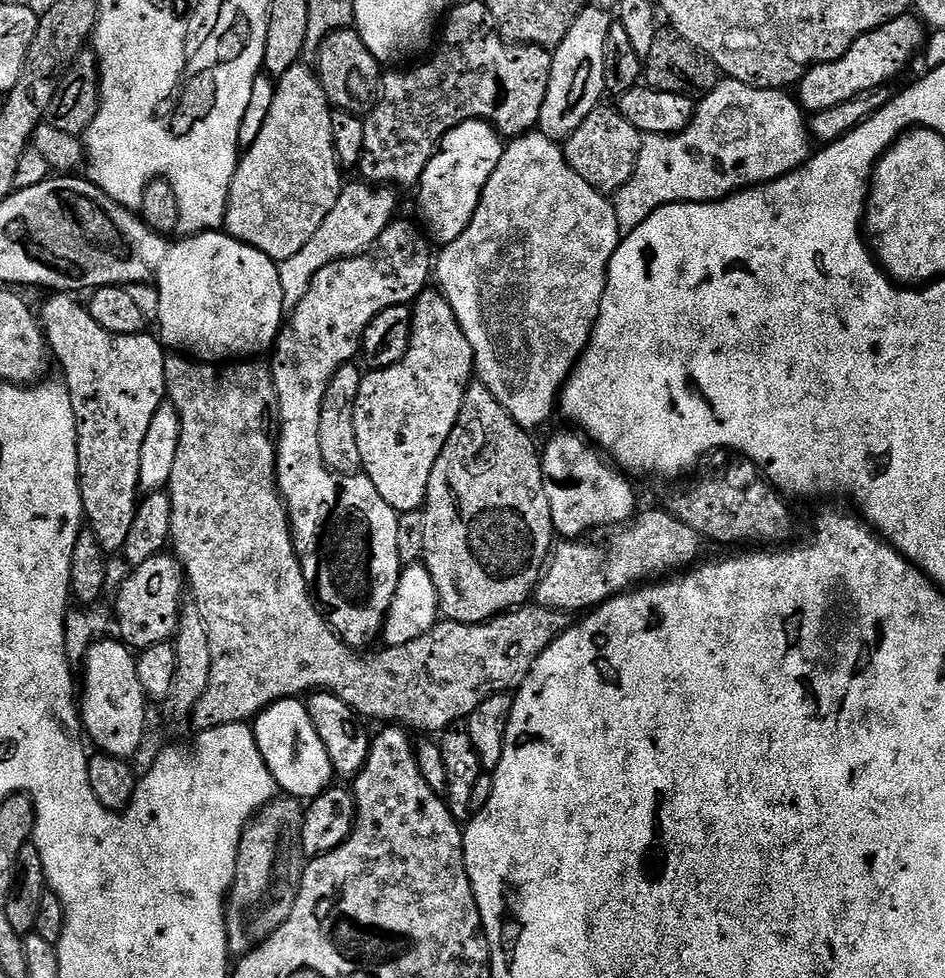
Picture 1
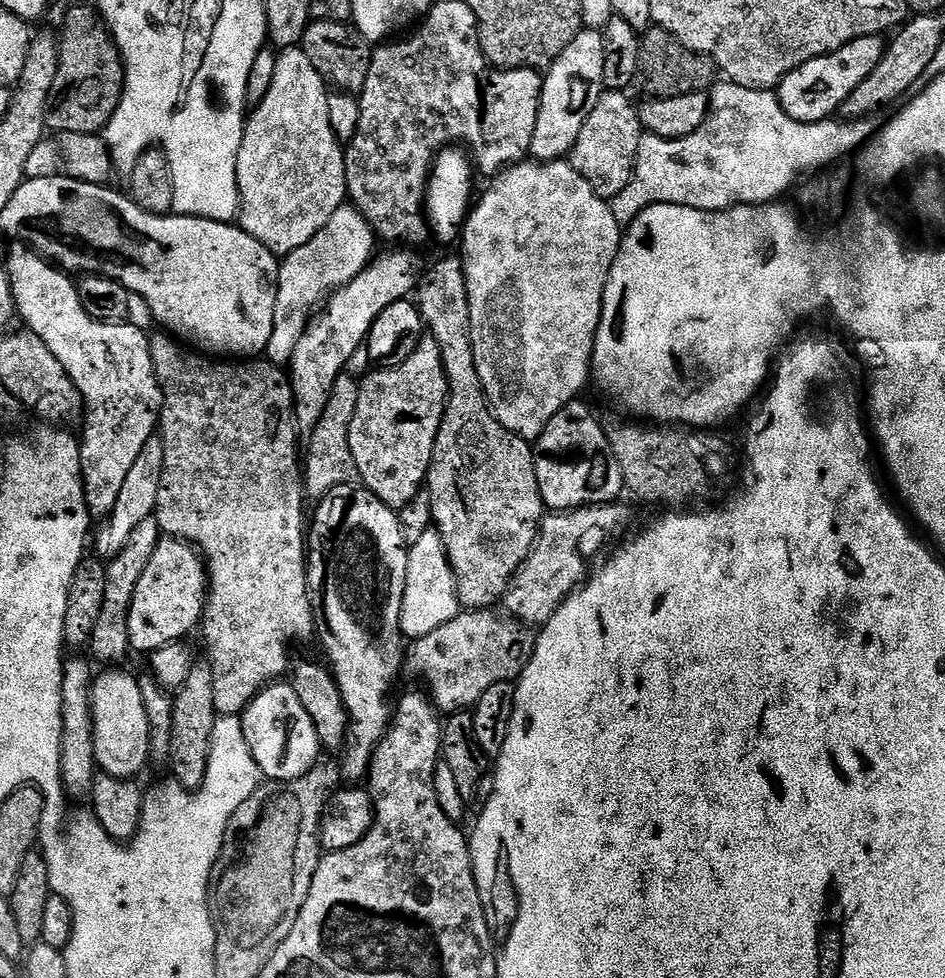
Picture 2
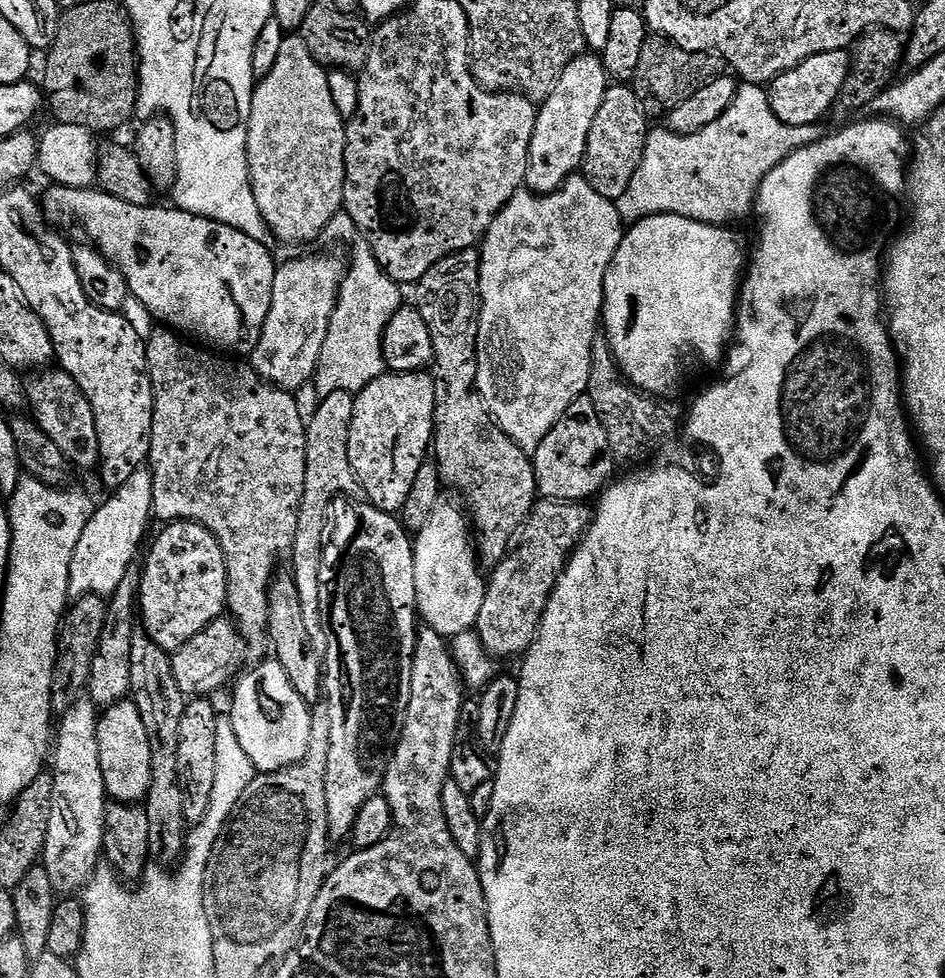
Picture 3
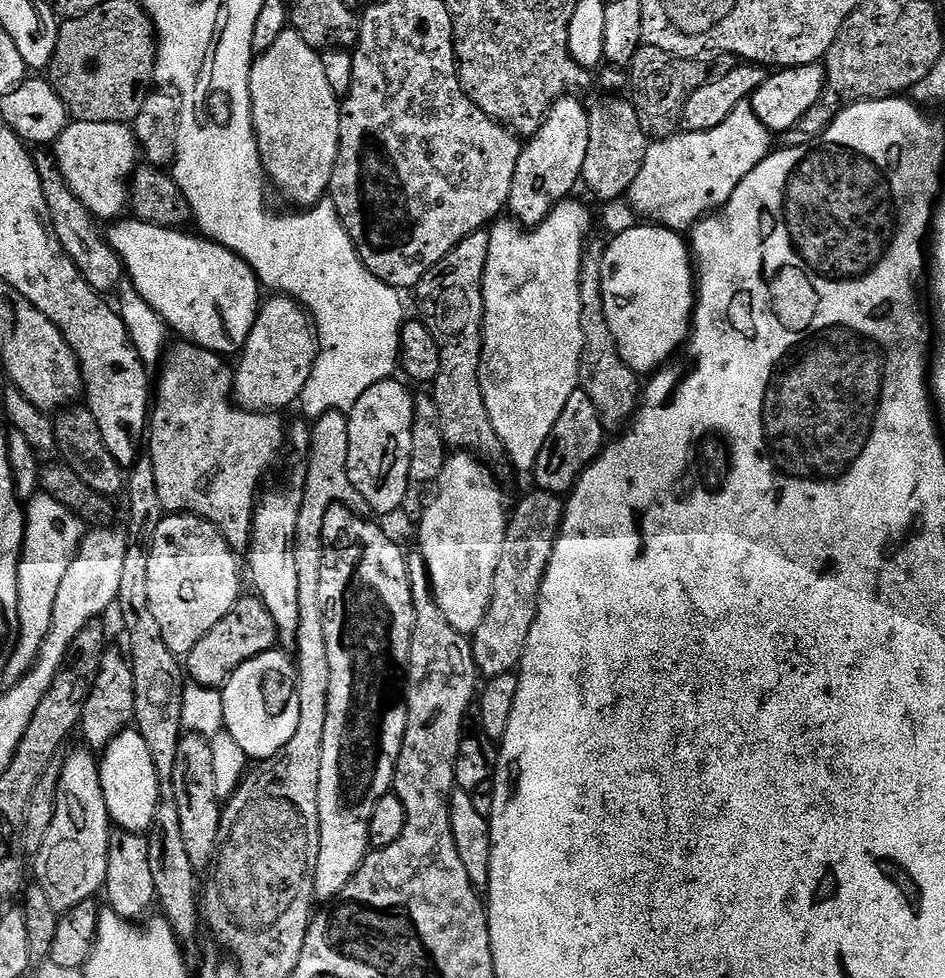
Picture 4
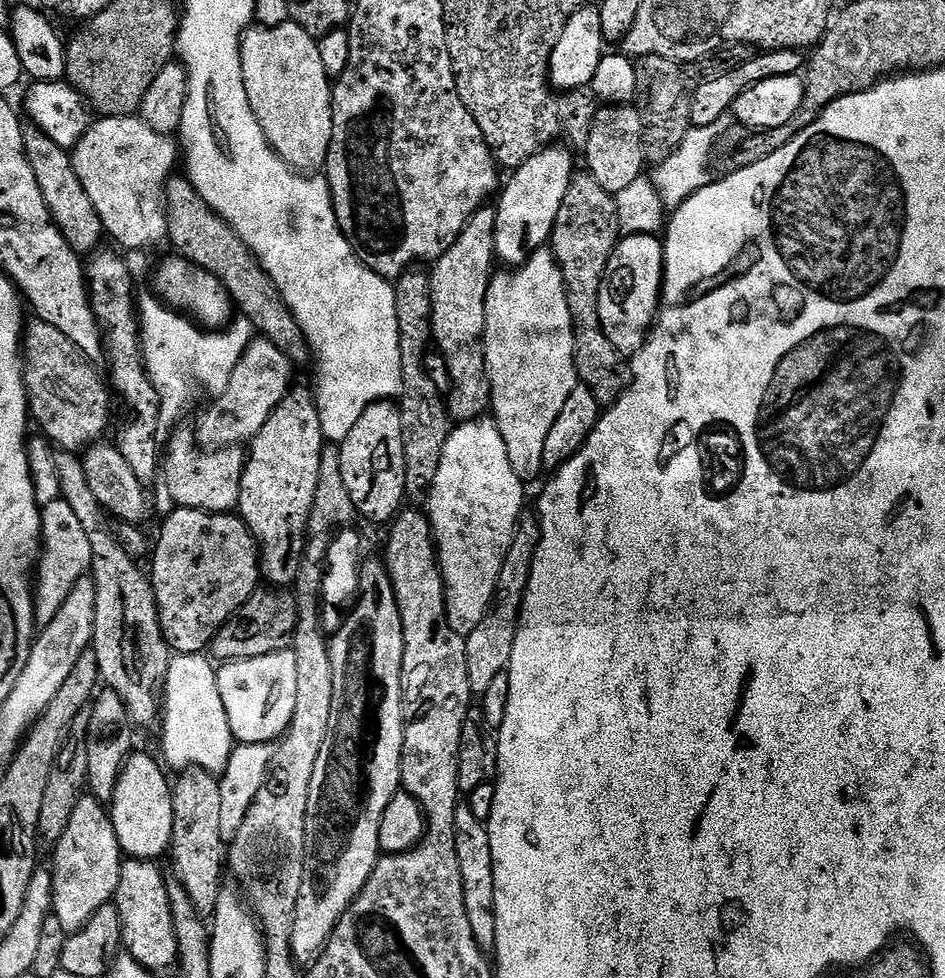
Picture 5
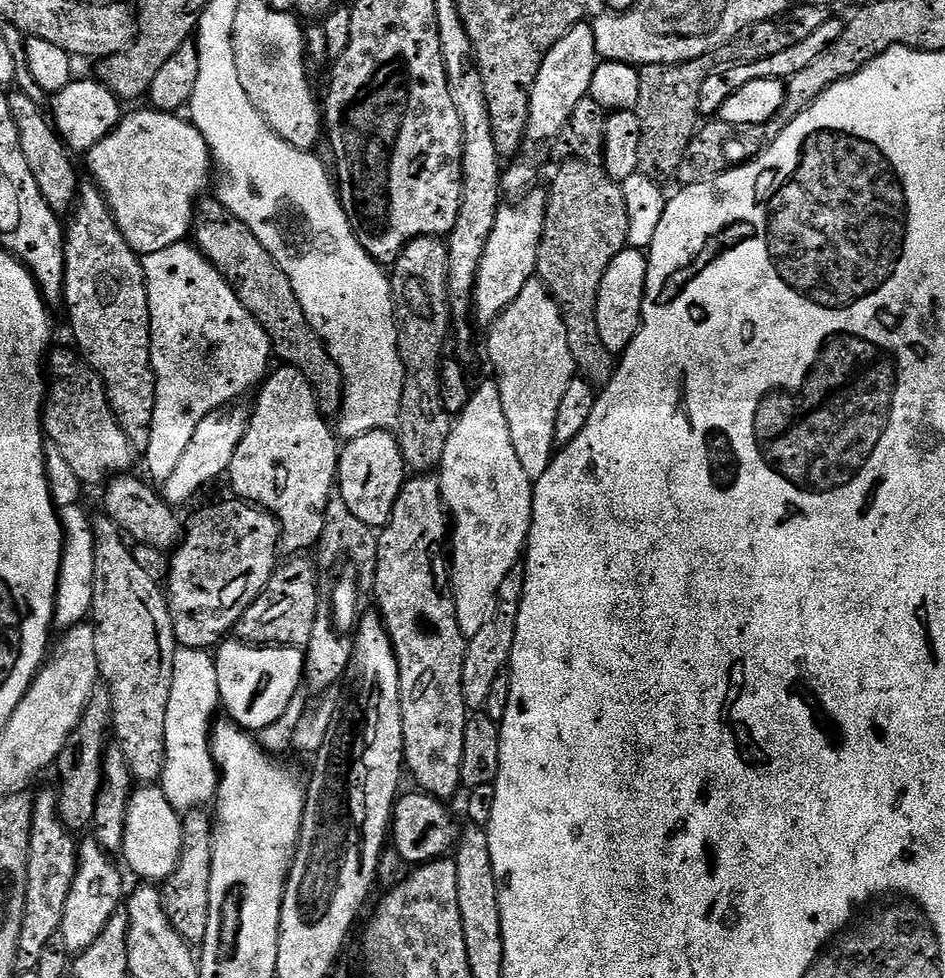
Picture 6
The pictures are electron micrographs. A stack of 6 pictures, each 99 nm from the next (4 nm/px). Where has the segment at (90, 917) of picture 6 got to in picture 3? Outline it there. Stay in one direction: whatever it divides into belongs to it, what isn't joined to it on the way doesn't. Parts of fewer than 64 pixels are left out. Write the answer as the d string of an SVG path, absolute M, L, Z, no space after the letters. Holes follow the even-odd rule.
M82 694L65 712L59 713L54 728L54 743L50 748L54 794L42 866L50 874L57 894L79 893L96 871L104 851L104 809L109 795L102 782L102 762L98 759L99 721L96 704L87 694Z

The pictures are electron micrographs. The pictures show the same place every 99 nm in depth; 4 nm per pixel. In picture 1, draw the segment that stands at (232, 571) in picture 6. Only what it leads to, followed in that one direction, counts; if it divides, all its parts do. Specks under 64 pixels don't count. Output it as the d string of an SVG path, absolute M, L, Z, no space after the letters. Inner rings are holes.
M161 554L133 568L127 580L115 589L116 628L119 639L133 650L171 641L180 621L180 609L186 596L186 573L172 554Z

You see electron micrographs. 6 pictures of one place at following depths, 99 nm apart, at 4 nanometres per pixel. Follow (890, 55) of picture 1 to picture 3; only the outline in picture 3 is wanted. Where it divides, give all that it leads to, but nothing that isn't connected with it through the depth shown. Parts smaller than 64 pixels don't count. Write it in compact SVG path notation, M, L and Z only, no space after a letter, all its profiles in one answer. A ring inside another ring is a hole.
M830 50L826 54L814 54L814 58L806 58L806 62L777 76L771 81L768 92L768 103L772 105L774 114L790 126L820 124L823 116L833 111L836 105L836 99L848 77L849 63L847 51Z

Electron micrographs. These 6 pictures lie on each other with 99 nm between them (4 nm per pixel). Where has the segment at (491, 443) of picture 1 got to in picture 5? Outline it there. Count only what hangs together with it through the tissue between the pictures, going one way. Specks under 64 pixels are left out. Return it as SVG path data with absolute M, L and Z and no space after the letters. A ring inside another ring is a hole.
M495 207L480 208L466 222L462 234L442 254L442 258L431 265L432 278L432 338L435 347L446 358L446 366L450 370L452 386L446 393L449 417L453 421L477 420L489 411L492 402L490 378L486 370L484 357L484 327L486 326L486 294L488 285L492 283L496 258L496 210Z

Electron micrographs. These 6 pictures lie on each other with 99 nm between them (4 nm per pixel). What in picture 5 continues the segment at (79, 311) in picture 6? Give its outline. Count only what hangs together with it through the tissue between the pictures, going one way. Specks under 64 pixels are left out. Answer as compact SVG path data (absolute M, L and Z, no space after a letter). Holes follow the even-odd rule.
M97 251L92 257L92 262L88 262L86 266L86 283L89 287L89 300L94 310L95 318L99 322L102 335L104 338L105 355L110 358L110 370L112 372L112 380L110 382L113 391L118 392L119 396L124 400L125 404L134 412L134 420L130 421L122 432L121 440L118 440L120 453L125 461L129 463L130 470L138 478L138 482L142 482L145 486L152 486L158 480L158 440L160 431L158 428L159 420L159 398L156 394L152 382L150 382L149 374L145 368L141 344L140 344L140 327L139 319L136 311L136 298L130 270L127 264L112 252Z

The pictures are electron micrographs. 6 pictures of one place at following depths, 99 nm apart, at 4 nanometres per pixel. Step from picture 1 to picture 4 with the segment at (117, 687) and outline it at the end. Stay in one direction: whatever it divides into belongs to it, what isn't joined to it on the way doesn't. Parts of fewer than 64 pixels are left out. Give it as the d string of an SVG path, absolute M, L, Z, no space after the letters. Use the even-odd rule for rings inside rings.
M130 726L99 757L102 794L106 794L108 819L117 829L137 834L147 833L160 805L160 779L146 747L146 738Z

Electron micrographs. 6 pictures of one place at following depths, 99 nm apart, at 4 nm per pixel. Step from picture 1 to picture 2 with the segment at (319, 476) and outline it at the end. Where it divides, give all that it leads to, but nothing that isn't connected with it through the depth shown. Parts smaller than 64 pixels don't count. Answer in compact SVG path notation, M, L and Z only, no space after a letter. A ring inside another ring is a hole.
M381 251L373 255L372 261L352 281L343 284L328 297L294 346L293 356L286 365L286 375L292 385L292 411L296 427L301 433L311 432L318 418L322 418L322 410L326 408L326 398L330 398L334 382L347 369L350 358L361 351L374 318L378 318L386 306L409 299L417 287L418 271L415 258L408 253L411 251L388 251L392 252ZM370 491L363 495L333 516L318 513L316 525L306 532L312 610L318 614L319 623L324 623L324 632L332 643L327 663L348 713L344 757L338 763L339 775L348 782L367 777L374 750L387 734L394 715L393 705L384 703L406 664L406 637L400 629L408 569L404 532L393 509Z

